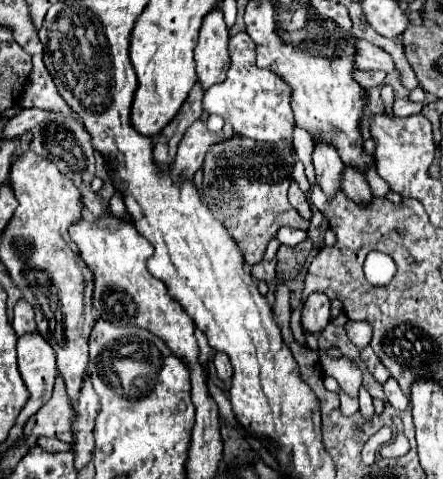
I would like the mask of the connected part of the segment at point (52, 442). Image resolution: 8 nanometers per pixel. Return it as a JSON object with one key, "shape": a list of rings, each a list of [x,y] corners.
{"shape":[[[46,436],[38,438],[38,446],[48,450],[48,452],[66,452],[66,450],[70,450],[70,444],[62,442],[62,440],[56,440],[56,438],[46,438]]]}

